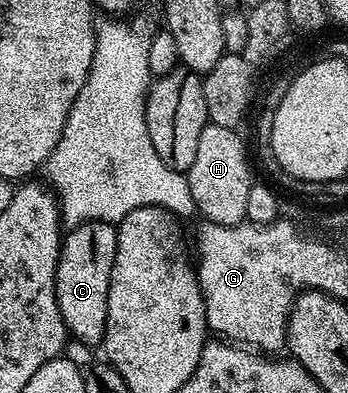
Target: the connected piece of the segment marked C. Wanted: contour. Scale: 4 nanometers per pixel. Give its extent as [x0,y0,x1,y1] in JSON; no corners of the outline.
[55,222,117,348]

